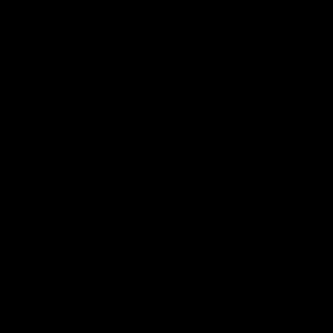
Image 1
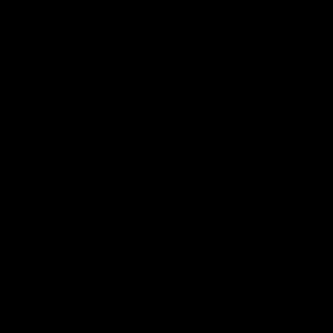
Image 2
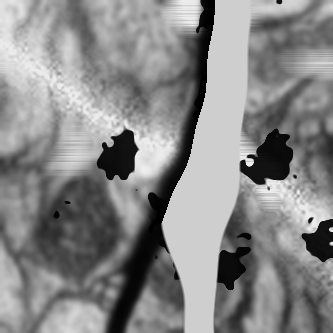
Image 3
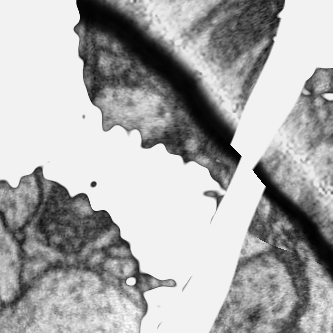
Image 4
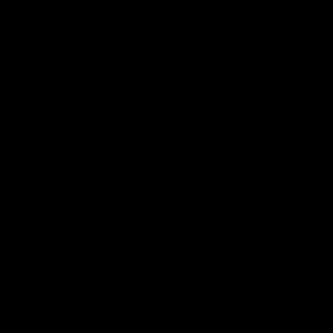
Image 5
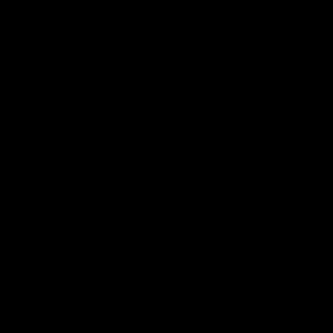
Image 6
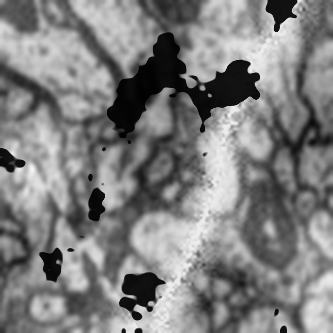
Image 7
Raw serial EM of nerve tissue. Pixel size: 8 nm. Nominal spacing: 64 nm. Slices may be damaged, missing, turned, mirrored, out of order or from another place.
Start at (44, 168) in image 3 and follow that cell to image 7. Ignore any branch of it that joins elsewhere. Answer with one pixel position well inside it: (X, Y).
(303, 201)

